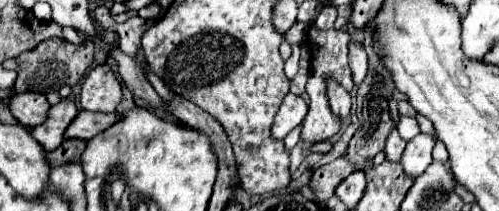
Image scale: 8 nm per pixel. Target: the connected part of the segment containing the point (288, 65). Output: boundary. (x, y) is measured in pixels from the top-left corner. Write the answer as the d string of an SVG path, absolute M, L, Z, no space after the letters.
M292 45L292 54L284 63L284 72L289 79L292 79L299 70L300 46Z

